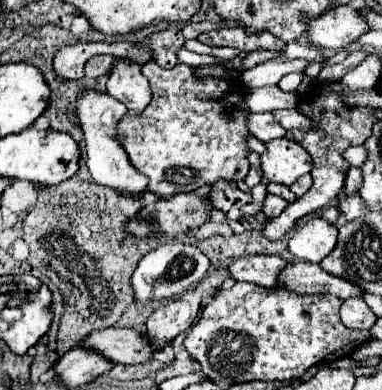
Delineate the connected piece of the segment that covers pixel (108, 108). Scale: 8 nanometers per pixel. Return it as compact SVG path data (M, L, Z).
M82 91L78 97L78 119L84 131L84 141L88 151L88 169L92 179L104 187L110 187L118 195L138 197L144 191L148 191L148 177L134 169L134 165L128 161L128 153L118 141L116 127L126 111L128 109L120 101L114 101L110 95L104 95L100 91Z

